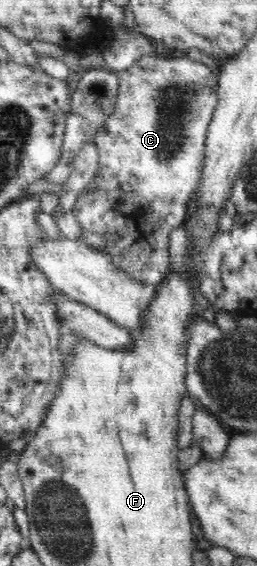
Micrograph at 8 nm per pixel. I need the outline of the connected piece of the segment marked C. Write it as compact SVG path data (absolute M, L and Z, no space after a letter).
M144 56L137 59L128 69L117 72L119 79L118 93L116 101L113 105L113 112L105 119L103 123L104 128L98 128L96 131L93 144L98 150L98 171L96 171L92 182L84 184L85 189L79 194L75 201L74 209L72 210L74 216L78 220L82 230L90 233L98 233L100 235L109 235L111 239L101 251L111 257L115 261L118 269L124 270L126 275L129 275L136 281L149 283L157 286L161 284L166 277L167 271L170 269L170 240L168 235L172 233L172 229L180 227L185 221L186 203L190 199L190 195L198 189L198 183L201 180L201 173L203 168L203 161L205 159L205 141L208 133L210 120L213 119L213 111L218 103L218 78L219 75L214 72L212 67L194 61L190 57L158 57L158 56Z

